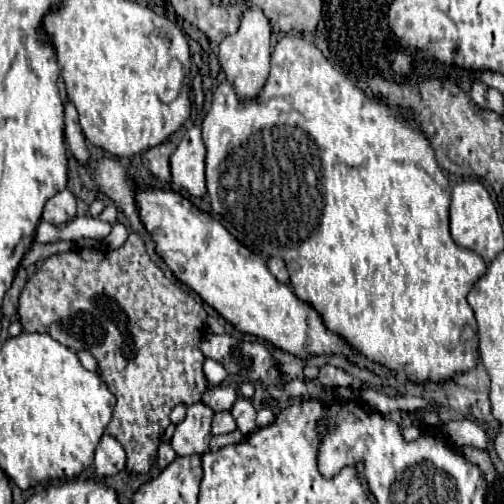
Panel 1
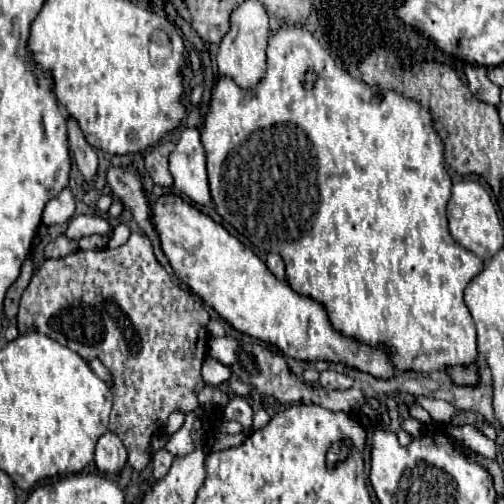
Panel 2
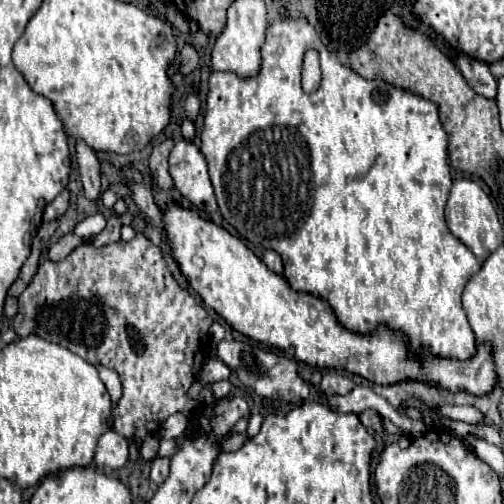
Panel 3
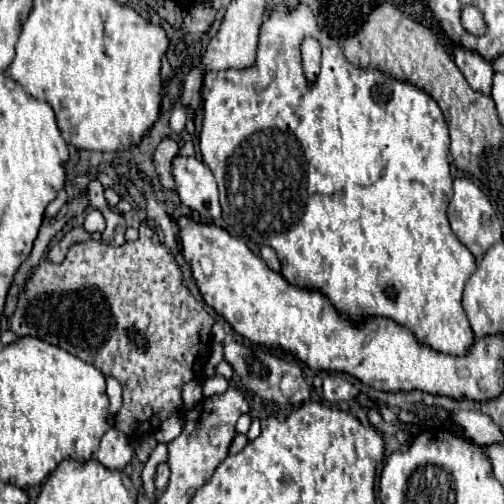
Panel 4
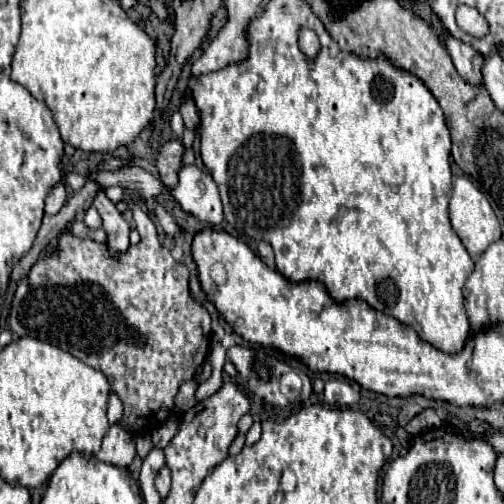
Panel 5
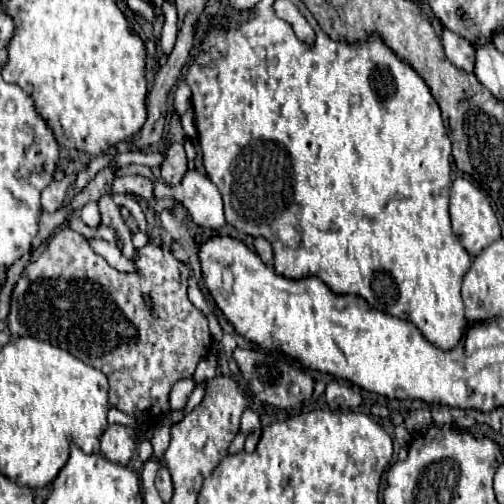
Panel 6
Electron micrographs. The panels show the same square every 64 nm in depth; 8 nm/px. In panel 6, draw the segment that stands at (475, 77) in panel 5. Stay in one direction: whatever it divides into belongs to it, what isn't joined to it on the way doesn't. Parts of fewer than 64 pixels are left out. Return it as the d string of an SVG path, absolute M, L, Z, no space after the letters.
M444 30L444 34L442 34L442 46L444 46L444 50L446 50L448 60L450 60L456 68L460 68L460 70L464 70L464 72L470 72L470 74L474 72L476 52L474 52L474 48L472 48L470 42L466 42L464 38L456 36L456 34L450 32L450 30Z

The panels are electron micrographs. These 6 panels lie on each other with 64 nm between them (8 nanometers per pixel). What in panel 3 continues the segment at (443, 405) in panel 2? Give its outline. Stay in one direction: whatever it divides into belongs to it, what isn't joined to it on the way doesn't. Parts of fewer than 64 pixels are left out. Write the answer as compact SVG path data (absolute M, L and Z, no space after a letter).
M452 404L438 406L438 414L440 414L442 418L472 422L472 424L478 424L478 422L482 422L482 418L484 418L482 412L478 412L478 410L472 408L472 406L452 406Z

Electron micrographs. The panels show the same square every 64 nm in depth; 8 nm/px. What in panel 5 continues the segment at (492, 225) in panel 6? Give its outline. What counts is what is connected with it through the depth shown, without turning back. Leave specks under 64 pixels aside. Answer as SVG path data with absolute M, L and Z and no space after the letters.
M460 176L454 182L454 190L450 198L450 222L454 232L458 234L458 238L462 240L462 244L466 246L466 250L474 260L478 260L492 242L500 240L500 224L488 198L466 176Z

